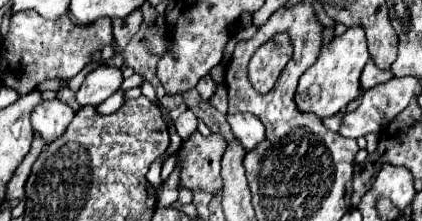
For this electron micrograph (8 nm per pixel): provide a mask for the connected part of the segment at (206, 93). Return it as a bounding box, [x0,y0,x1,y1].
[197,75,215,101]

